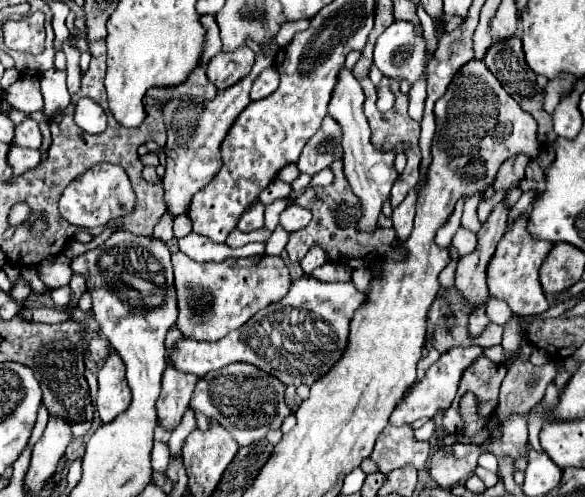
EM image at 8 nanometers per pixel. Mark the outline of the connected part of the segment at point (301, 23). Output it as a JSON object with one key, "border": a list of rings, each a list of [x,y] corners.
{"border":[[[297,20],[297,22],[283,24],[275,40],[277,40],[277,44],[283,48],[283,46],[287,46],[287,44],[293,40],[293,36],[295,36],[297,32],[301,32],[301,30],[305,30],[305,28],[309,28],[309,22],[307,22],[307,20]]]}

